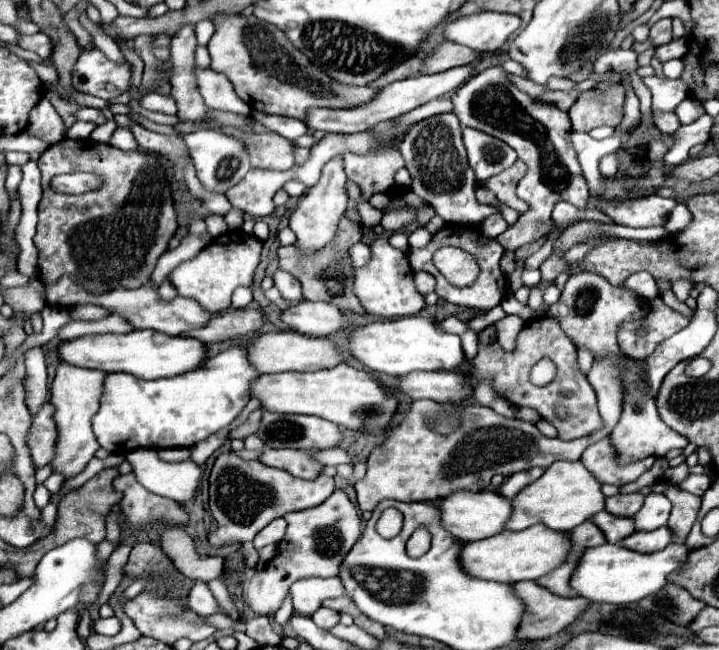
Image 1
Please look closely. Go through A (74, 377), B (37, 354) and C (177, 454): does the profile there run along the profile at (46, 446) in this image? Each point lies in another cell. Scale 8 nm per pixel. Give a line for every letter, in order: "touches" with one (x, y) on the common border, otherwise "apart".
A: touches (56, 427)
B: touches (40, 408)
C: apart

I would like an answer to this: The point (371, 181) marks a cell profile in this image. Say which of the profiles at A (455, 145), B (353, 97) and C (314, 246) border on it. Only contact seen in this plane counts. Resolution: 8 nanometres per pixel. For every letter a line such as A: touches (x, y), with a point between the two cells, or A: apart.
A: touches (401, 154)
B: apart
C: touches (344, 168)

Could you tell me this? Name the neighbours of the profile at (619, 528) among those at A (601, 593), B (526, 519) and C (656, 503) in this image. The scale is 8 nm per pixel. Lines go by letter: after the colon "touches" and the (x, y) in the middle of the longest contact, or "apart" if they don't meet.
A: touches (613, 543)
B: touches (596, 514)
C: touches (634, 524)

